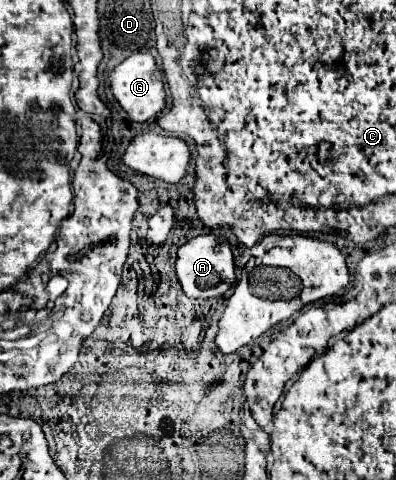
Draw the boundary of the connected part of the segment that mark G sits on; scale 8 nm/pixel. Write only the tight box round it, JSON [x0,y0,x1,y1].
[110,52,166,122]

